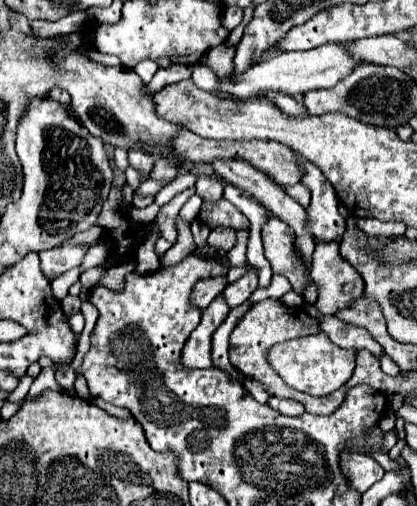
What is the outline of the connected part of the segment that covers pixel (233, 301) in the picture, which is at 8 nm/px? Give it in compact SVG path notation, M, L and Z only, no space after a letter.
M253 270L253 274L249 272L249 274L245 274L243 278L239 278L237 282L233 282L233 284L229 284L225 290L223 290L223 300L227 302L227 306L229 308L235 308L235 306L239 306L239 304L243 304L249 296L251 296L251 292L257 288L257 270Z

